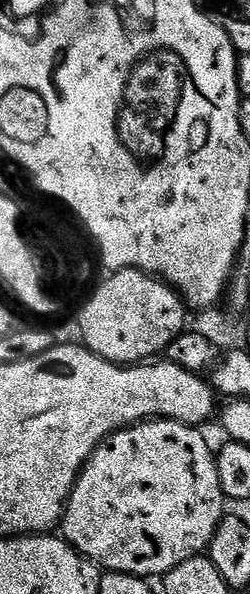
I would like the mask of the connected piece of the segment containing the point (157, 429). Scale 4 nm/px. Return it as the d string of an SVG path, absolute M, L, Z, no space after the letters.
M148 419L144 423L136 423L132 427L125 427L122 431L116 431L100 444L92 453L92 457L86 463L86 467L78 474L76 485L70 494L70 500L66 503L66 512L62 514L60 524L61 534L70 546L85 559L97 563L103 572L119 571L125 575L140 575L143 577L161 577L168 574L180 561L188 561L194 555L203 554L209 548L212 537L216 533L218 523L222 520L227 510L228 500L220 489L220 473L218 472L218 460L215 452L210 451L206 439L201 435L197 426L188 423L177 423L171 419Z

